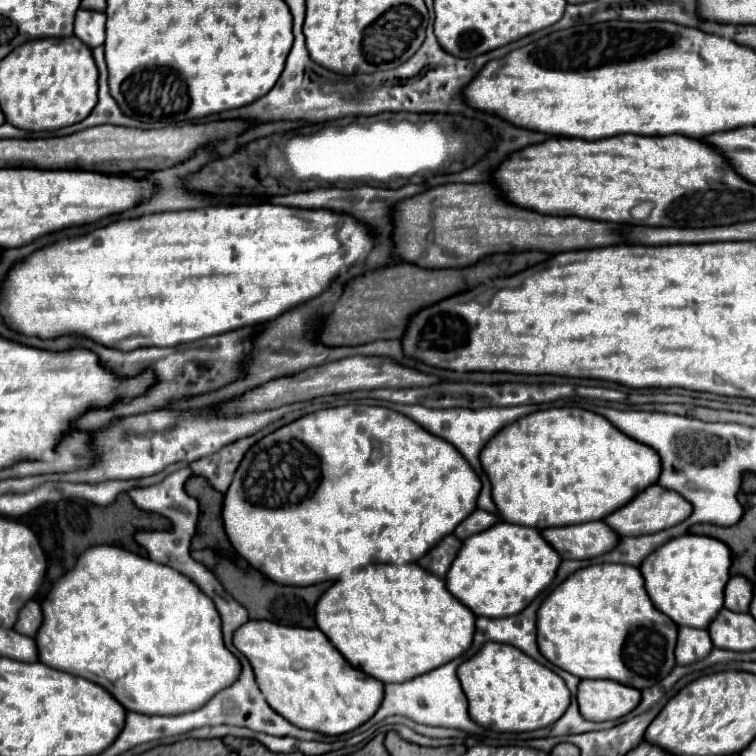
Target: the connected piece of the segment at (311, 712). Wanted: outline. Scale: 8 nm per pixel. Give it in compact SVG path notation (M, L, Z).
M249 620L235 632L233 644L239 652L243 652L249 658L255 670L257 684L263 696L267 698L269 706L299 728L315 730L329 736L345 734L365 724L379 710L383 702L385 684L365 674L363 670L353 668L319 628L299 628L299 626L283 626L269 620Z

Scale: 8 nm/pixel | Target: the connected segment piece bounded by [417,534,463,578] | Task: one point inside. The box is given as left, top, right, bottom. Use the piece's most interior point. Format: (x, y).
(439, 561)

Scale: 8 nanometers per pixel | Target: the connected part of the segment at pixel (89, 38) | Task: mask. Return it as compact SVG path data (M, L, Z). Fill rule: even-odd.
M77 10L75 36L89 48L97 48L105 40L105 14L93 10Z

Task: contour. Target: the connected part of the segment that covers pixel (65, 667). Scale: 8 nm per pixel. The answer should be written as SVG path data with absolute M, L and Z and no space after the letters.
M107 544L105 546L93 546L93 548L85 550L83 556L79 556L77 566L73 570L69 570L67 574L63 574L53 584L51 592L43 600L43 626L39 628L39 634L35 640L39 642L39 660L41 662L45 662L51 668L57 668L57 670L87 678L91 682L97 682L109 694L113 694L113 698L119 700L125 710L139 712L139 714L185 714L185 712L199 710L215 694L229 688L241 674L239 658L233 652L229 652L225 642L223 642L221 616L215 610L215 602L211 598L207 598L207 594L203 590L199 590L199 586L195 582L191 582L191 578L187 578L185 574L179 574L171 566L153 562L149 558L141 558L129 550L123 550L117 546L107 546Z

